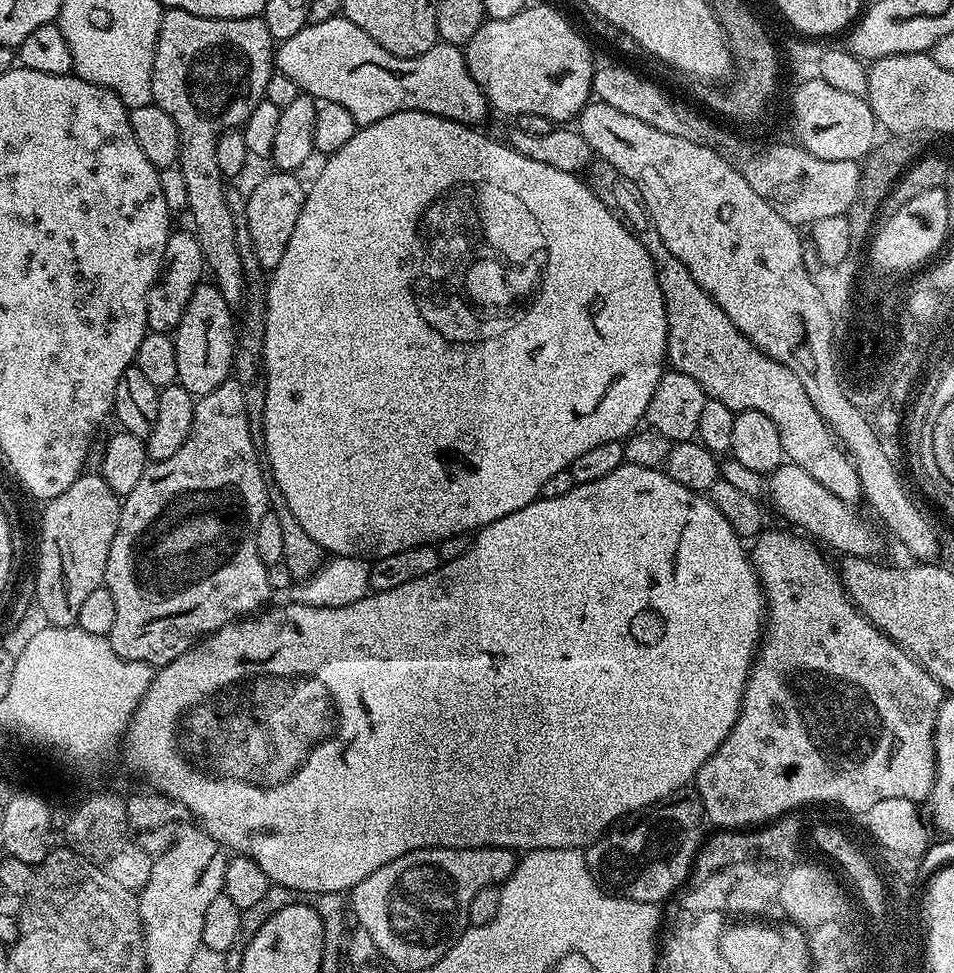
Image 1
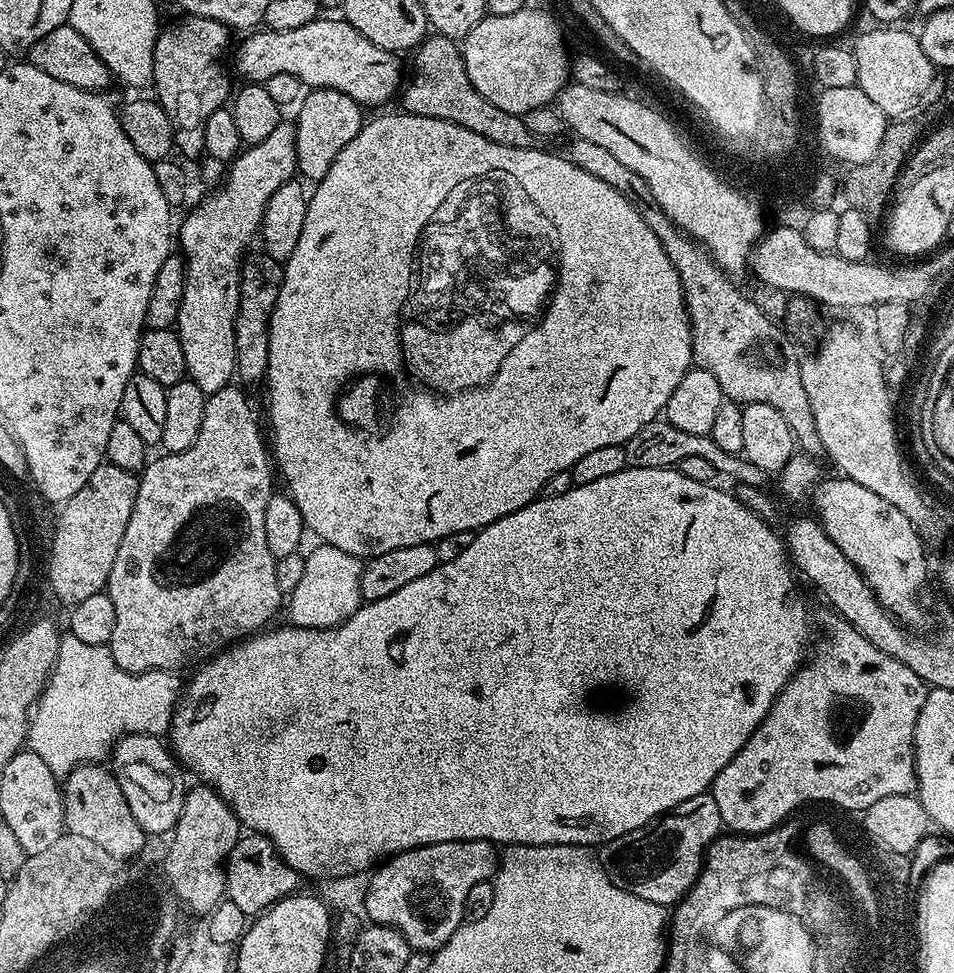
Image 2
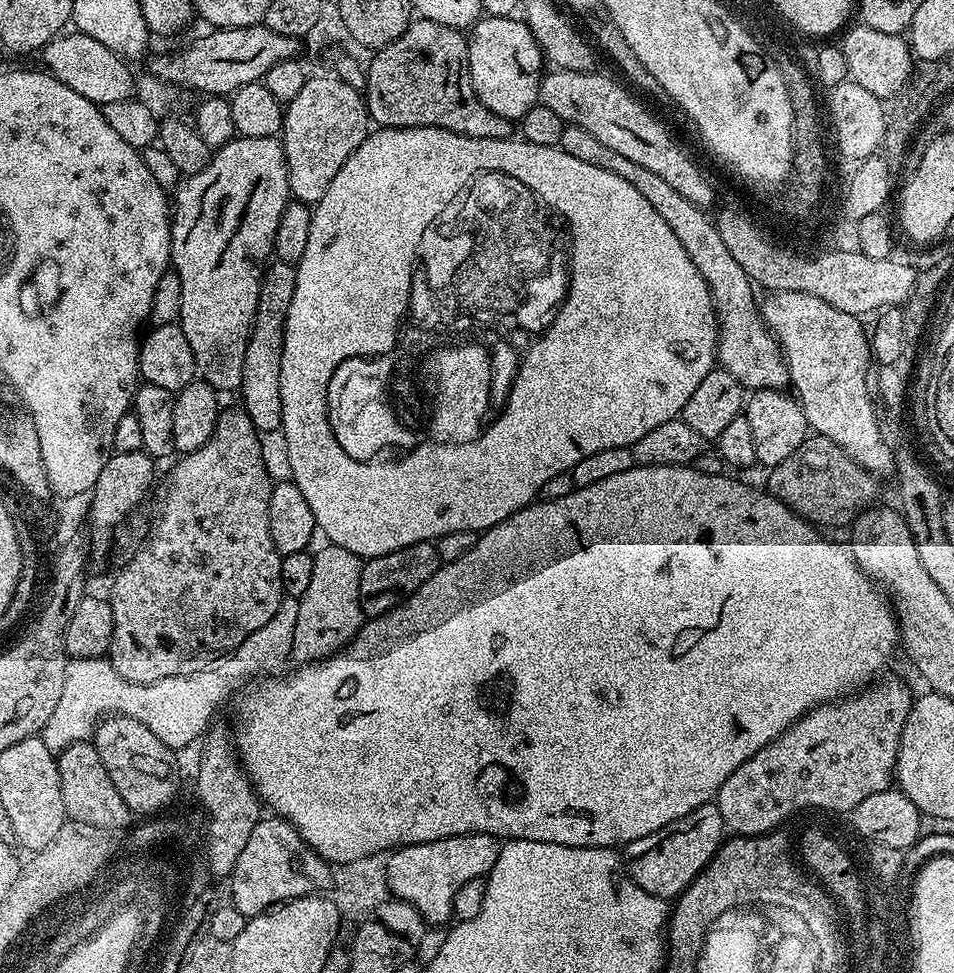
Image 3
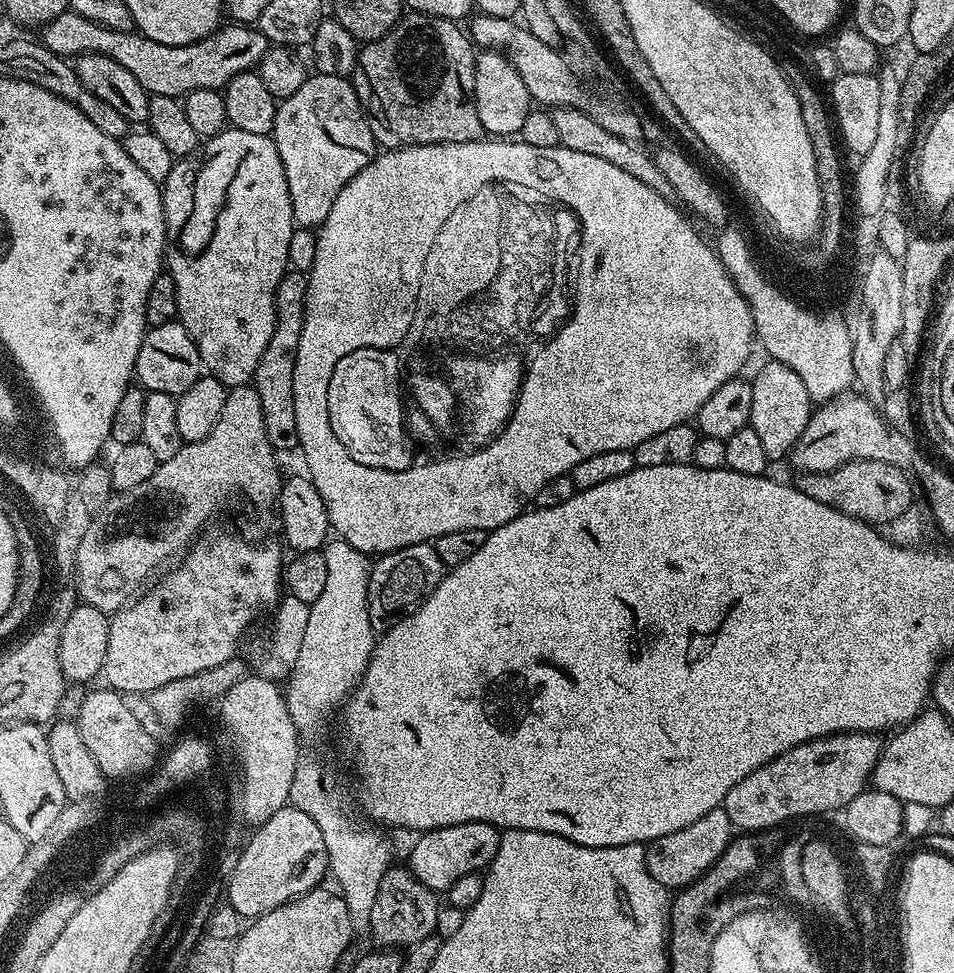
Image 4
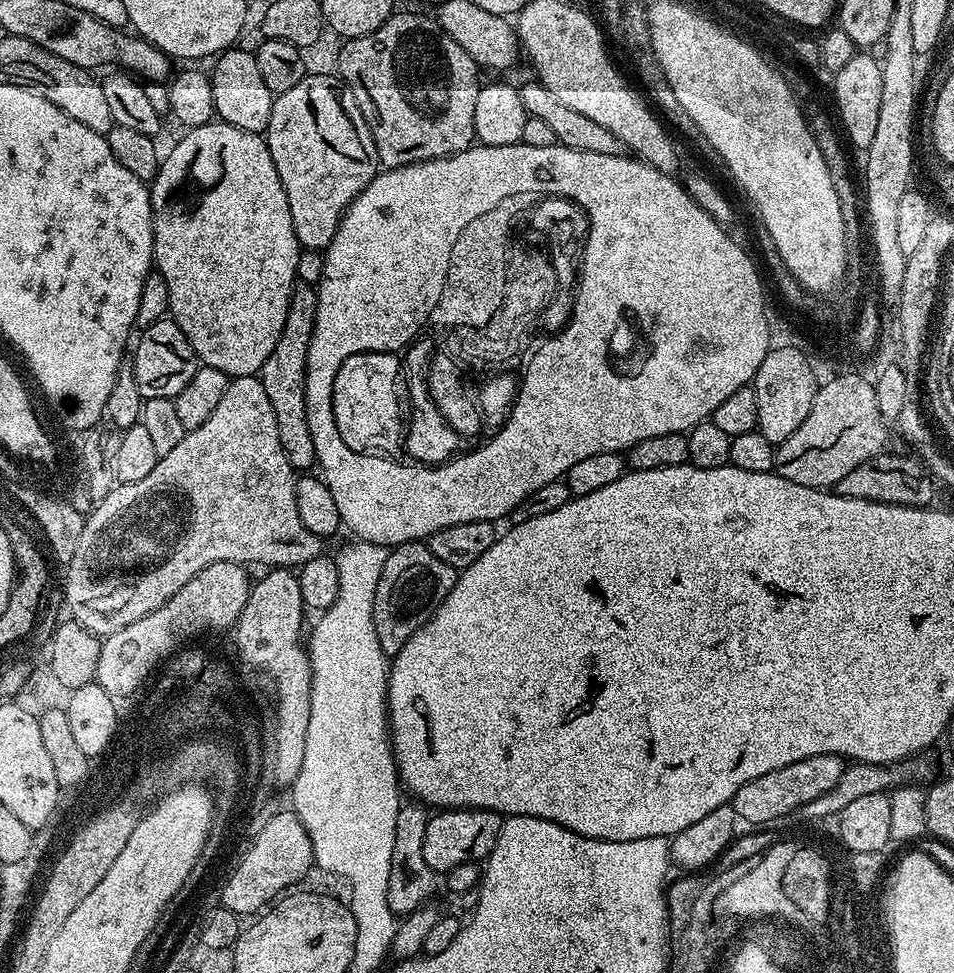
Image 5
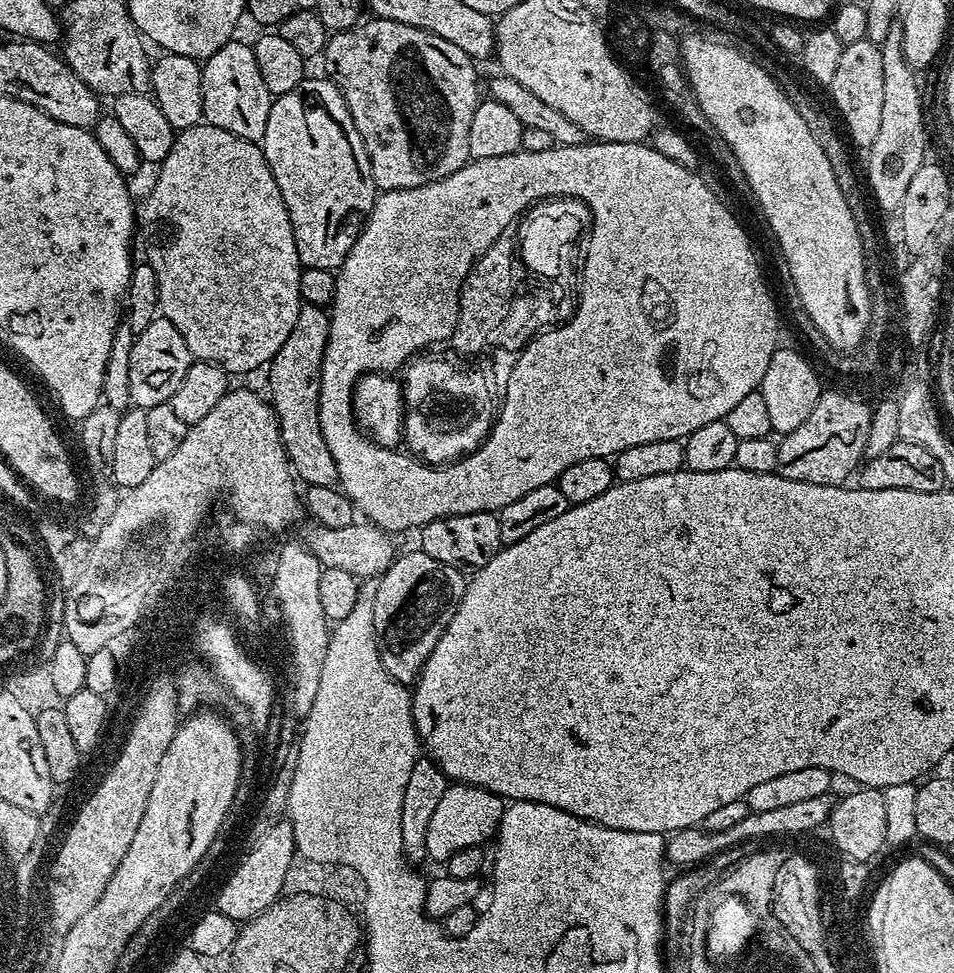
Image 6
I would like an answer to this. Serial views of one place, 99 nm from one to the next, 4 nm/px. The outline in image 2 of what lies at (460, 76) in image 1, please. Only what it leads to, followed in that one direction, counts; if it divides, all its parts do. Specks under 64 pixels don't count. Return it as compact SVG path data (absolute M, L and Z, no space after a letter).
M317 18L298 30L256 30L236 48L236 72L248 82L263 82L274 74L294 74L309 89L329 88L346 94L356 104L384 104L402 88L401 57L370 42L343 18Z

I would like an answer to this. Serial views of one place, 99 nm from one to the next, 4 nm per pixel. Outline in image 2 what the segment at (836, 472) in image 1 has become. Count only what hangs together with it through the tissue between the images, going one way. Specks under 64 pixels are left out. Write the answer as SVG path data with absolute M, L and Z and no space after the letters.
M573 139L566 155L574 166L594 174L618 190L622 198L635 203L646 226L662 242L662 250L678 270L680 285L684 291L684 311L692 327L692 362L706 370L722 386L722 394L733 404L765 404L774 406L790 426L799 451L819 457L823 453L822 438L818 438L818 426L814 426L814 410L810 410L810 398L806 398L806 386L802 386L801 357L788 341L789 333L779 328L746 293L740 292L733 277L723 272L712 261L703 244L697 244L691 236L680 231L676 223L664 213L650 194L650 186L629 170L610 150L589 140Z

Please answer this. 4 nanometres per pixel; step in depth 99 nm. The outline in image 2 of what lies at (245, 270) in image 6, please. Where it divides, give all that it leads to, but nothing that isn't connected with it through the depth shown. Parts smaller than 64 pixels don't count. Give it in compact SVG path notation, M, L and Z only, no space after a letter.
M282 122L274 126L272 133L267 138L262 138L262 142L245 147L240 155L227 165L223 183L215 190L209 191L209 196L181 224L179 221L178 248L186 263L182 310L178 310L174 331L182 342L187 379L193 380L198 390L206 394L229 387L236 376L234 326L240 297L240 265L246 256L244 251L252 239L257 239L260 223L264 221L266 214L266 202L270 202L274 190L278 190L278 186L282 186L296 175L296 125L292 122Z

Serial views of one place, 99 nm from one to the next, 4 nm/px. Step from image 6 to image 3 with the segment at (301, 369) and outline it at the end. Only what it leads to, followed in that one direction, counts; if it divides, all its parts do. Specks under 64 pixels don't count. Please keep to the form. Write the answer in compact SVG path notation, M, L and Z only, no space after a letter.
M269 263L260 280L258 310L252 320L252 333L246 344L246 358L242 362L242 382L238 389L239 403L244 413L254 422L261 434L281 431L282 422L282 342L286 310L290 310L290 298L294 296L296 270L293 265Z

